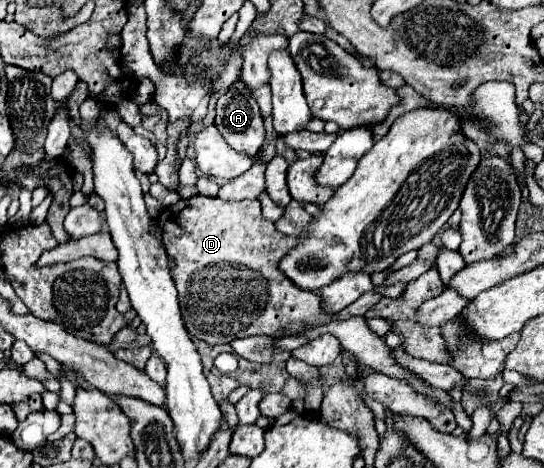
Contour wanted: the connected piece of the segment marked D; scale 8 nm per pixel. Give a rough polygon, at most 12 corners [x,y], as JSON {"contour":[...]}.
{"contour":[[259,201],[155,219],[187,331],[209,345],[333,317],[277,261]]}

